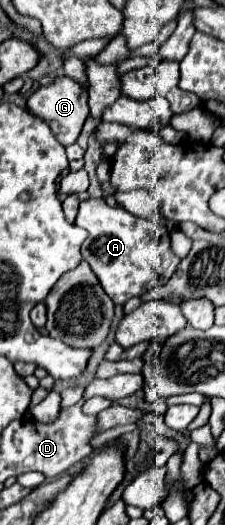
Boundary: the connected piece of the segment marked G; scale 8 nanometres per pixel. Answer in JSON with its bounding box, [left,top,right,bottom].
[28,74,88,146]

